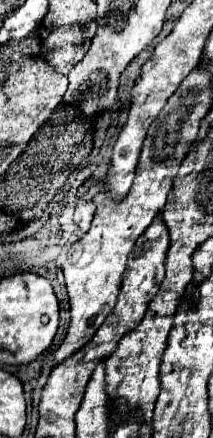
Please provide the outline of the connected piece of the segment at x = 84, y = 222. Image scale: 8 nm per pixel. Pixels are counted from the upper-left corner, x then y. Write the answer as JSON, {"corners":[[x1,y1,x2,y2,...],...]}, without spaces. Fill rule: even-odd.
{"corners":[[87,202,87,204,79,206,77,212,75,212,75,224,77,224,83,232,87,232,89,226,91,226,93,214,95,214,95,202]]}

